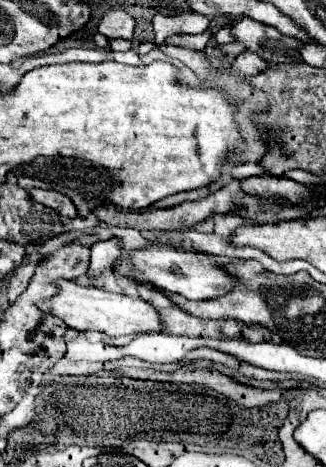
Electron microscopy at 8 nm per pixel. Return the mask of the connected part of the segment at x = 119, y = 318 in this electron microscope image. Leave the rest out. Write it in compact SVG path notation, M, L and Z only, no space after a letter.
M69 280L59 282L57 294L47 302L41 302L39 308L51 316L61 318L67 324L67 328L75 328L79 332L99 330L105 332L107 336L121 336L121 334L141 334L161 330L157 310L145 300L129 298L123 294L111 294L93 286L79 286Z

